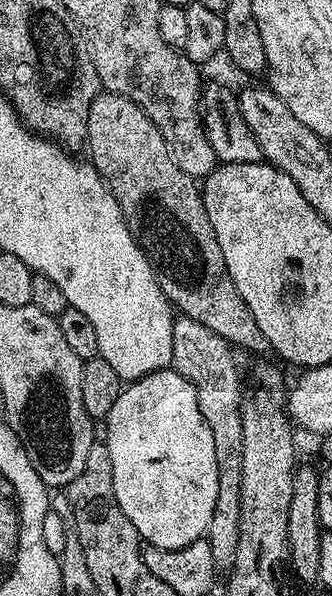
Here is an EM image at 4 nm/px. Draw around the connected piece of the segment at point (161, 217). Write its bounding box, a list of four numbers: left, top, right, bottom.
[87,91,269,352]

